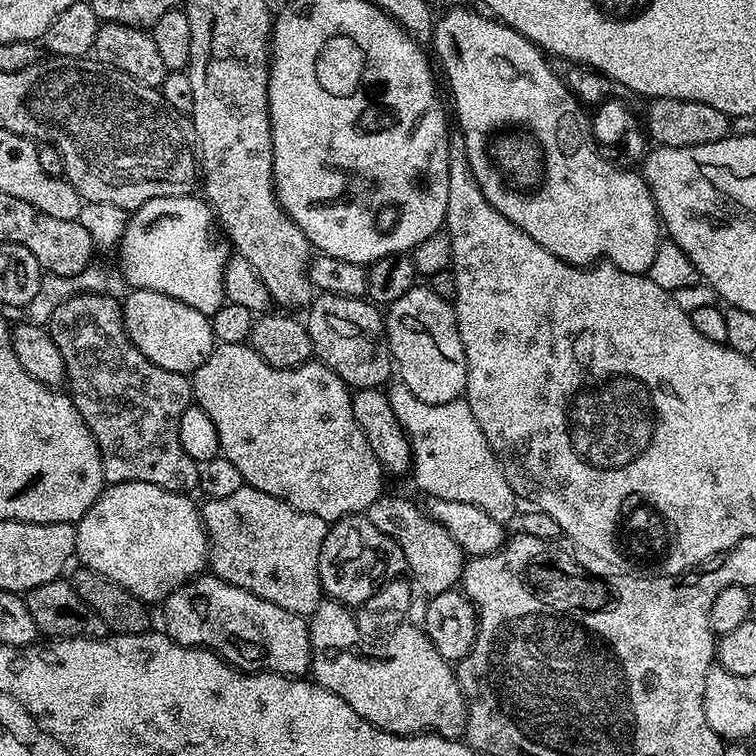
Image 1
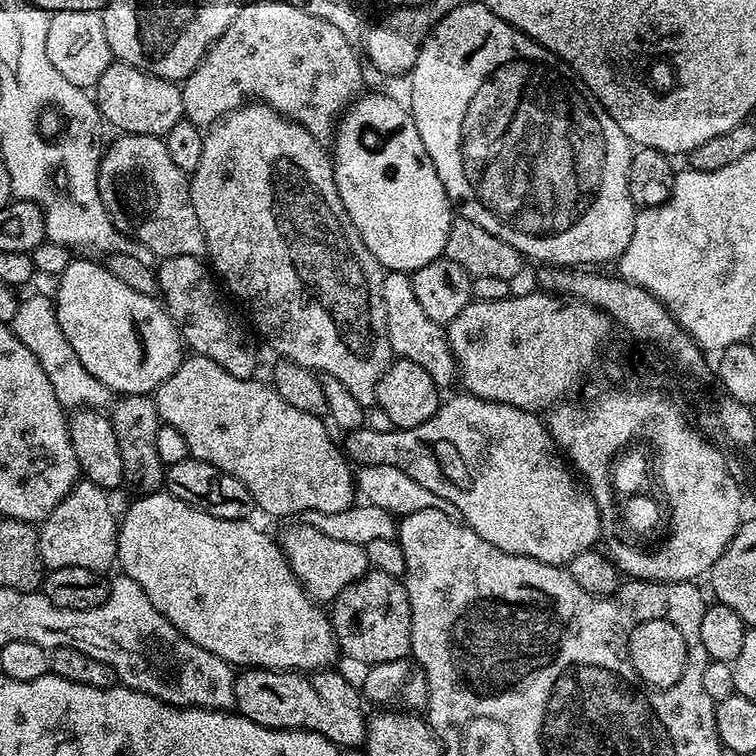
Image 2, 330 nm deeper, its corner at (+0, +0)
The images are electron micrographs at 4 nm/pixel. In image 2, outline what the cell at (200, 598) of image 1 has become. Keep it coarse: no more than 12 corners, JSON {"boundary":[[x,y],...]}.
{"boundary":[[336,670],[236,672],[234,708],[340,748],[368,732],[362,692]]}

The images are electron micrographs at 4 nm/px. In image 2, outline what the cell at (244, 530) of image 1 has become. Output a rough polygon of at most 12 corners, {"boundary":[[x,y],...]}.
{"boundary":[[307,522],[278,536],[290,570],[317,602],[370,570],[363,544]]}

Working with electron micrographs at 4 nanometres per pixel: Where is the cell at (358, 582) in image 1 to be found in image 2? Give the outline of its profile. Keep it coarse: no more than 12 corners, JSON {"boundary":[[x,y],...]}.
{"boundary":[[371,570],[330,604],[336,647],[360,666],[412,650],[401,577]]}

